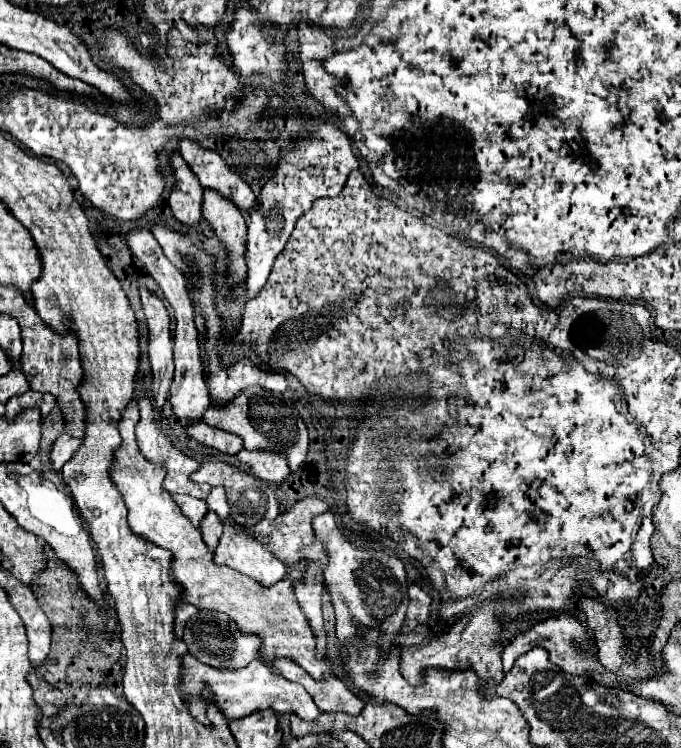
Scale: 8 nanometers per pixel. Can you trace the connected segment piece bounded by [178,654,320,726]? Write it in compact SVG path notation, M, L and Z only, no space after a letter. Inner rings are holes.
M184 654L180 662L182 662L182 672L180 672L178 690L184 696L192 718L196 718L200 724L208 726L208 718L206 718L208 700L220 708L222 716L228 722L246 718L252 712L264 710L264 708L274 710L274 714L278 714L278 716L292 712L302 720L318 720L318 716L320 716L320 710L316 706L308 706L306 690L300 684L290 682L280 674L274 674L262 662L252 662L244 670L216 670L216 668L210 668L210 666L202 664L200 660L192 658L190 654ZM204 688L208 690L206 696L204 696Z

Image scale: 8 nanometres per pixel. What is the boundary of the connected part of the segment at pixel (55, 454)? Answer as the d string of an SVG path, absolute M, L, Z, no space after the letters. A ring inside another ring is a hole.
M62 432L62 436L54 442L54 448L50 452L50 458L52 458L52 468L54 470L60 470L70 458L72 458L72 452L78 450L82 438L74 438L66 432Z

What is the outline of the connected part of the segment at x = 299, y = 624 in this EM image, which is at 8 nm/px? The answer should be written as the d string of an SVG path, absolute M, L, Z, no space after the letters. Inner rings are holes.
M132 398L122 410L122 418L118 422L122 444L116 448L114 464L110 468L110 478L128 506L130 530L136 536L172 552L170 576L174 584L178 584L184 590L182 598L186 602L192 602L196 608L208 608L228 614L230 620L234 620L240 626L240 630L244 628L264 638L262 650L266 658L288 658L300 668L304 668L312 678L322 680L326 672L332 672L332 662L316 662L312 630L304 614L300 614L300 606L296 606L296 596L292 594L292 582L296 582L296 574L288 574L284 582L278 582L278 586L264 590L264 586L256 586L252 578L244 578L228 566L216 566L212 562L212 550L204 546L200 530L196 530L192 522L188 522L188 518L184 518L172 496L164 492L164 466L152 466L152 462L148 462L140 454L134 434L136 424L138 404Z

